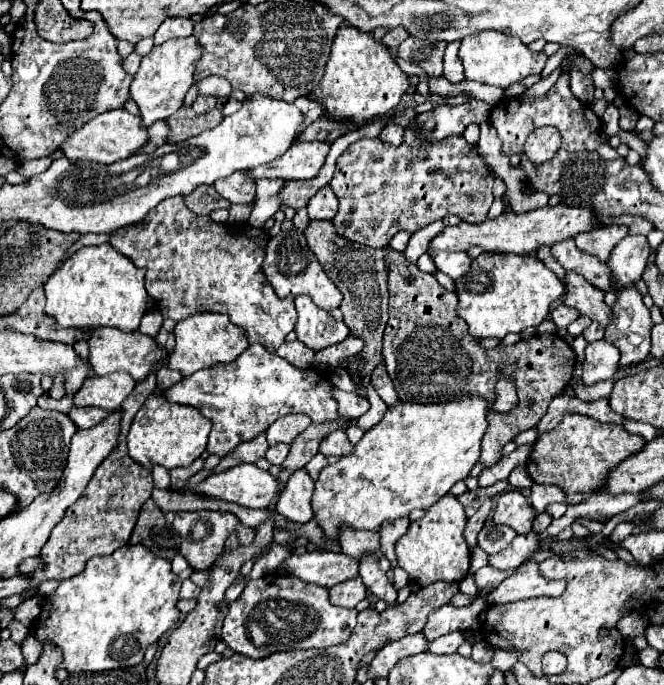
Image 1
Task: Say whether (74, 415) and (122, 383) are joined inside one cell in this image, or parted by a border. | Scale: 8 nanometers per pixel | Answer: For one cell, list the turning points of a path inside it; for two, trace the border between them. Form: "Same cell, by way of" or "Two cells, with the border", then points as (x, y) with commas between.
Two cells, with the border (73, 405), (76, 405), (77, 407), (97, 406), (109, 412)

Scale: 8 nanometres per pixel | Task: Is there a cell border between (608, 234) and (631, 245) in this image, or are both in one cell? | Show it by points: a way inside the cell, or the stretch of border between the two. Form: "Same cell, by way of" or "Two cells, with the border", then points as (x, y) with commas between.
Two cells, with the border (606, 263), (608, 261), (608, 258), (611, 256), (613, 249), (623, 239), (625, 239), (627, 235), (630, 234)

